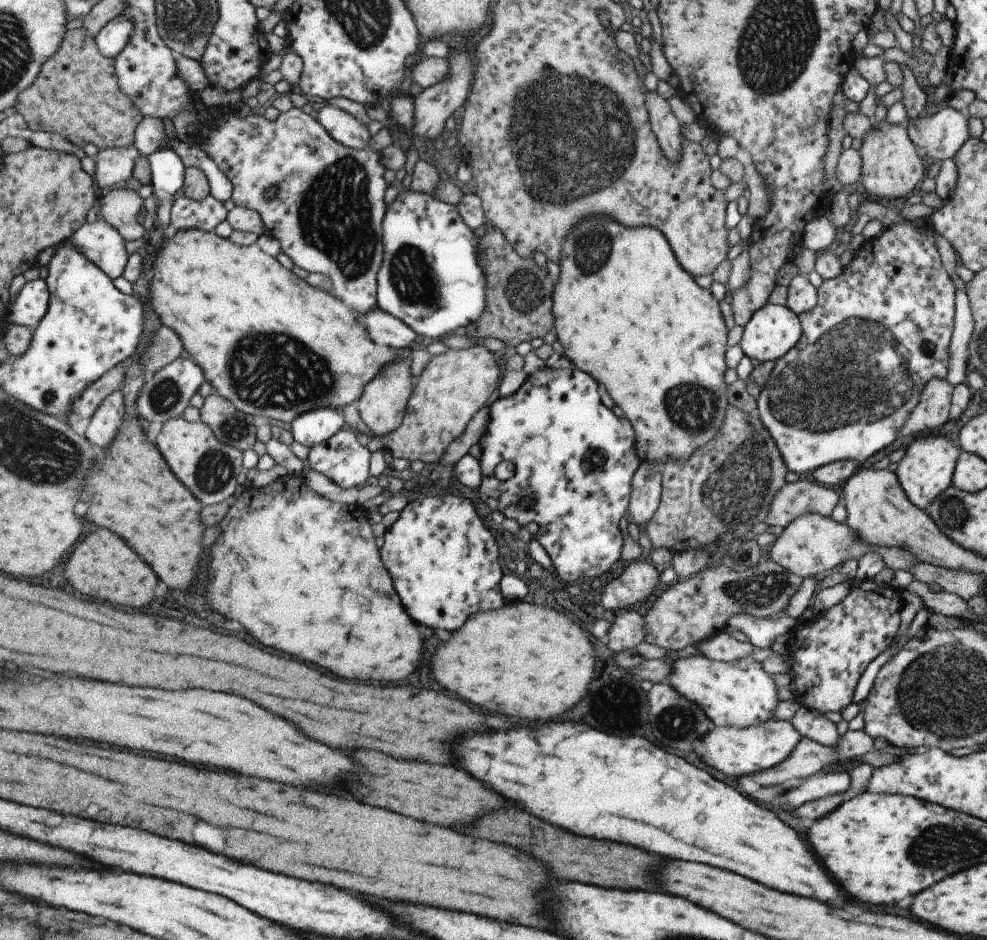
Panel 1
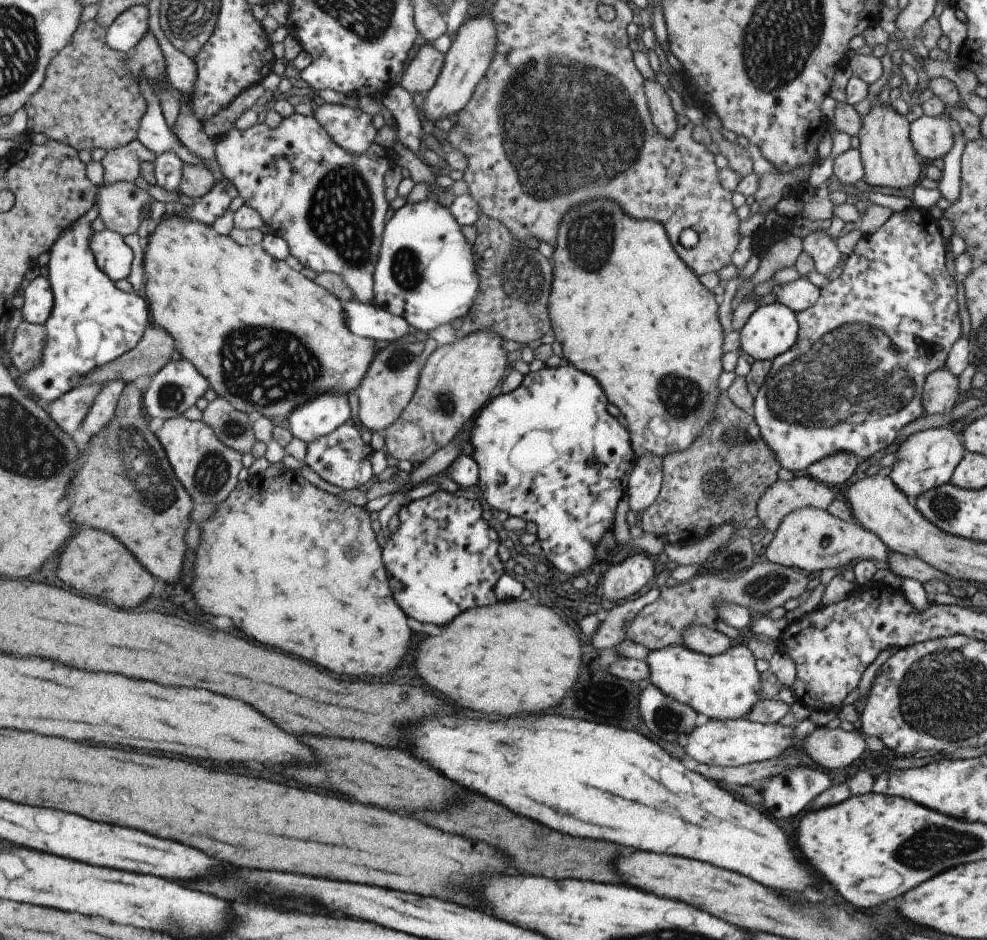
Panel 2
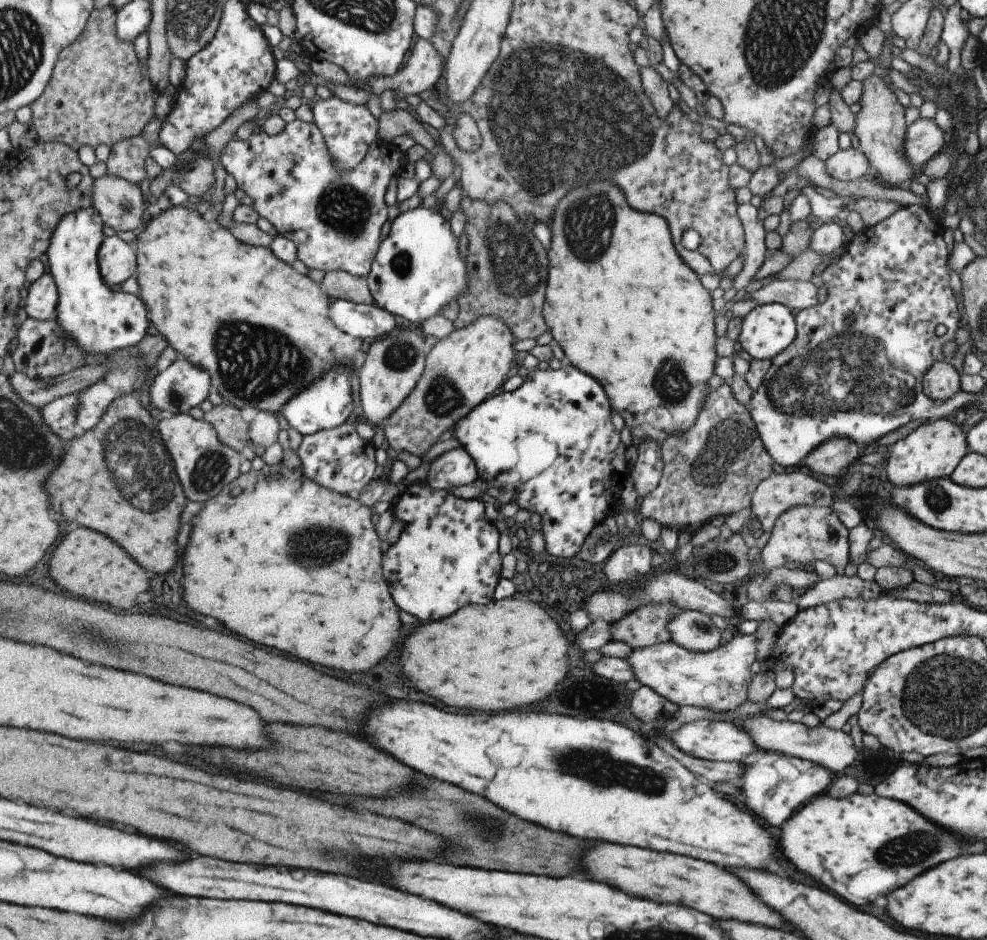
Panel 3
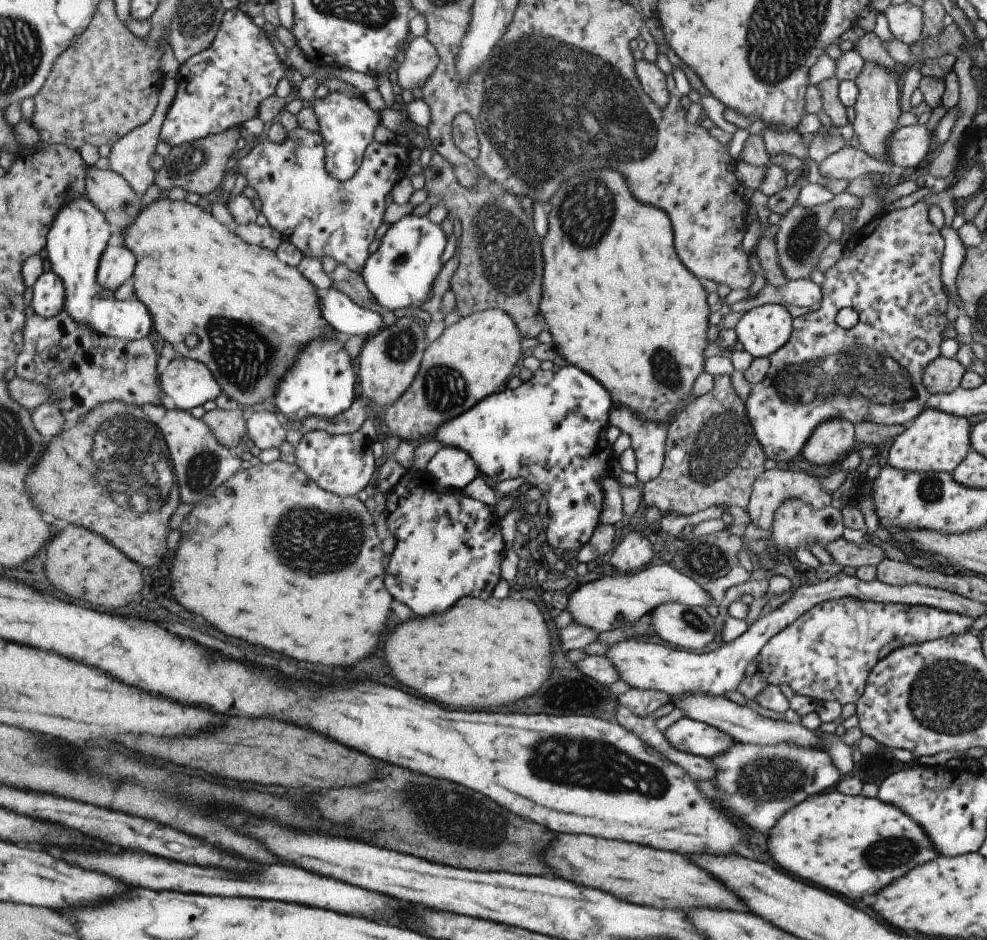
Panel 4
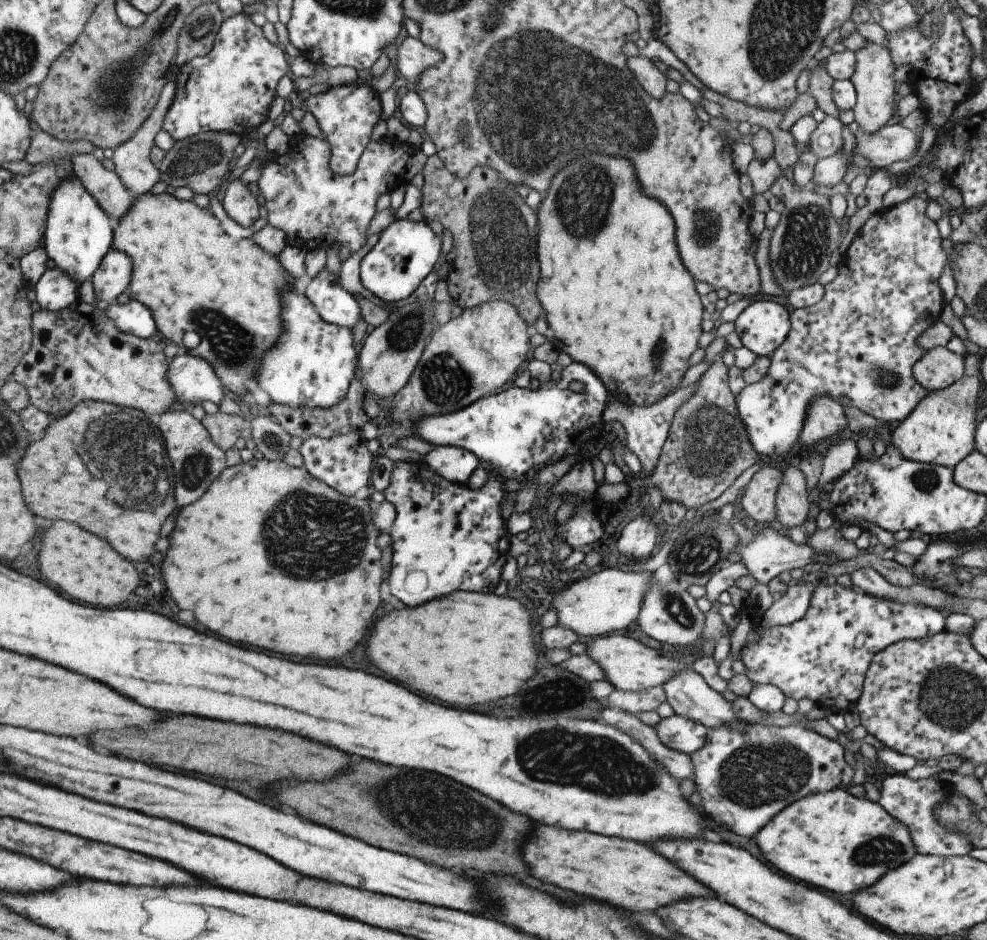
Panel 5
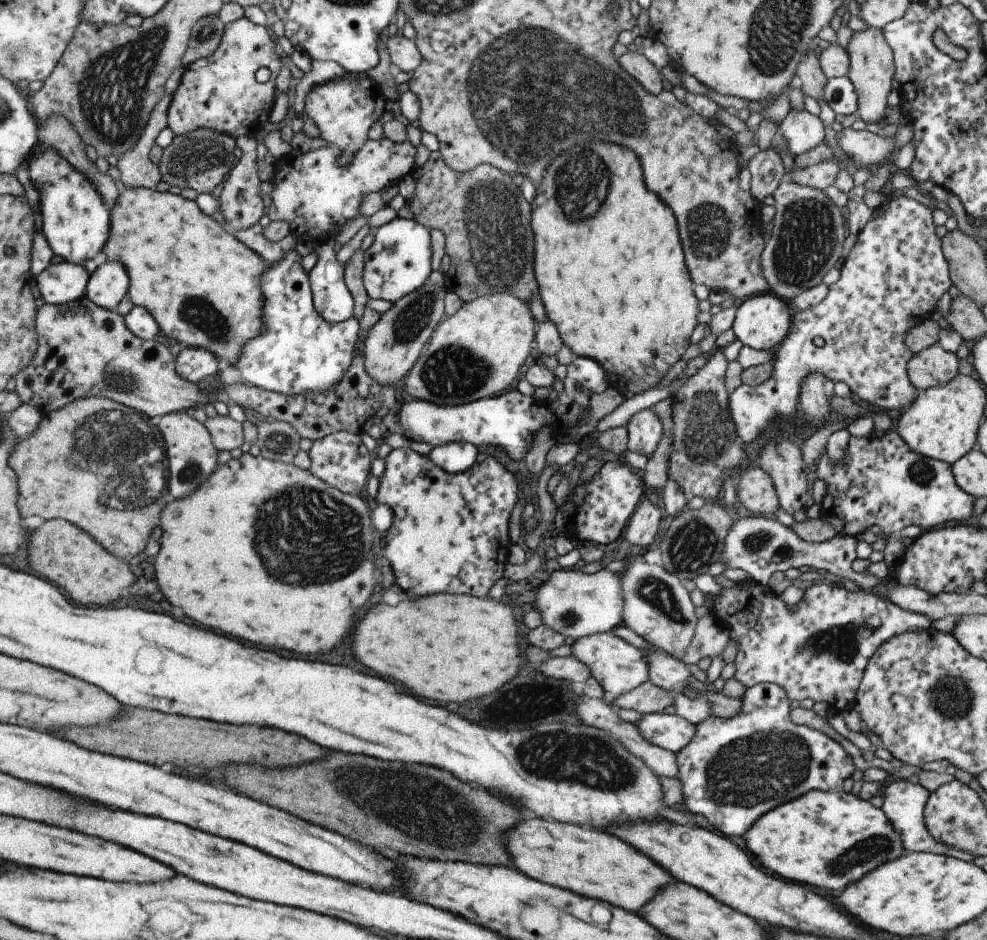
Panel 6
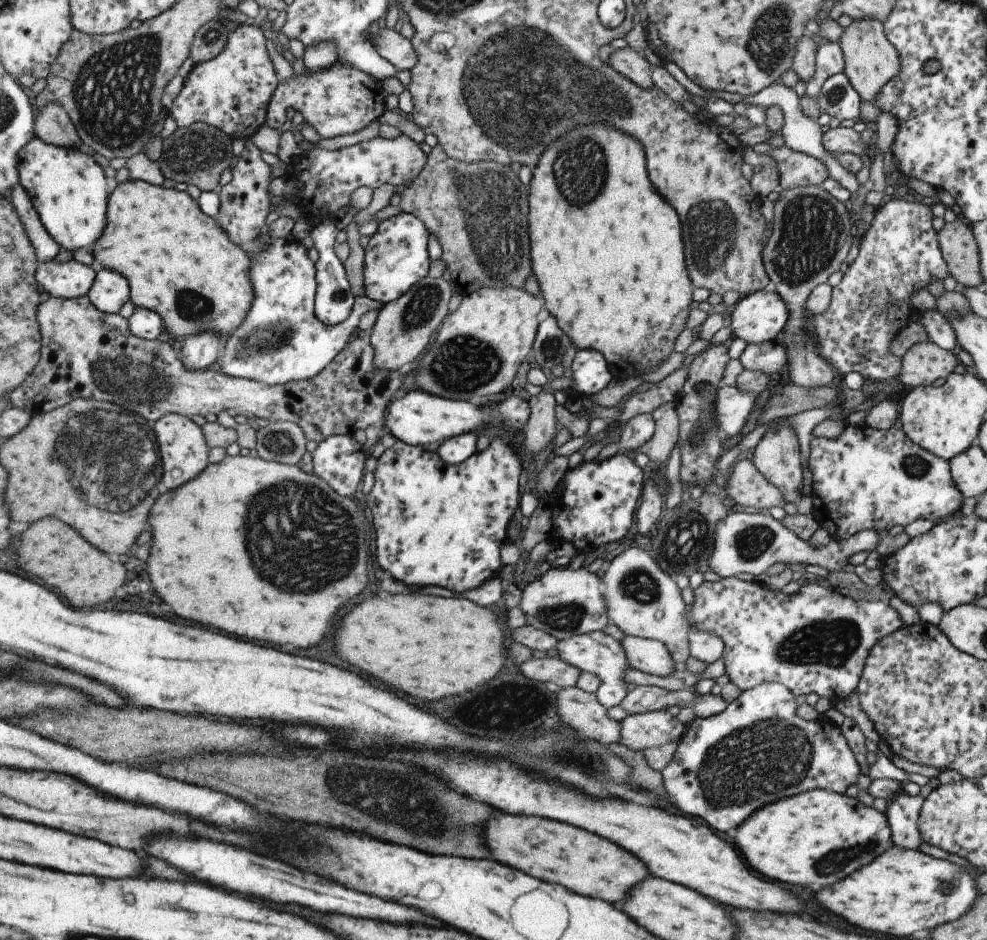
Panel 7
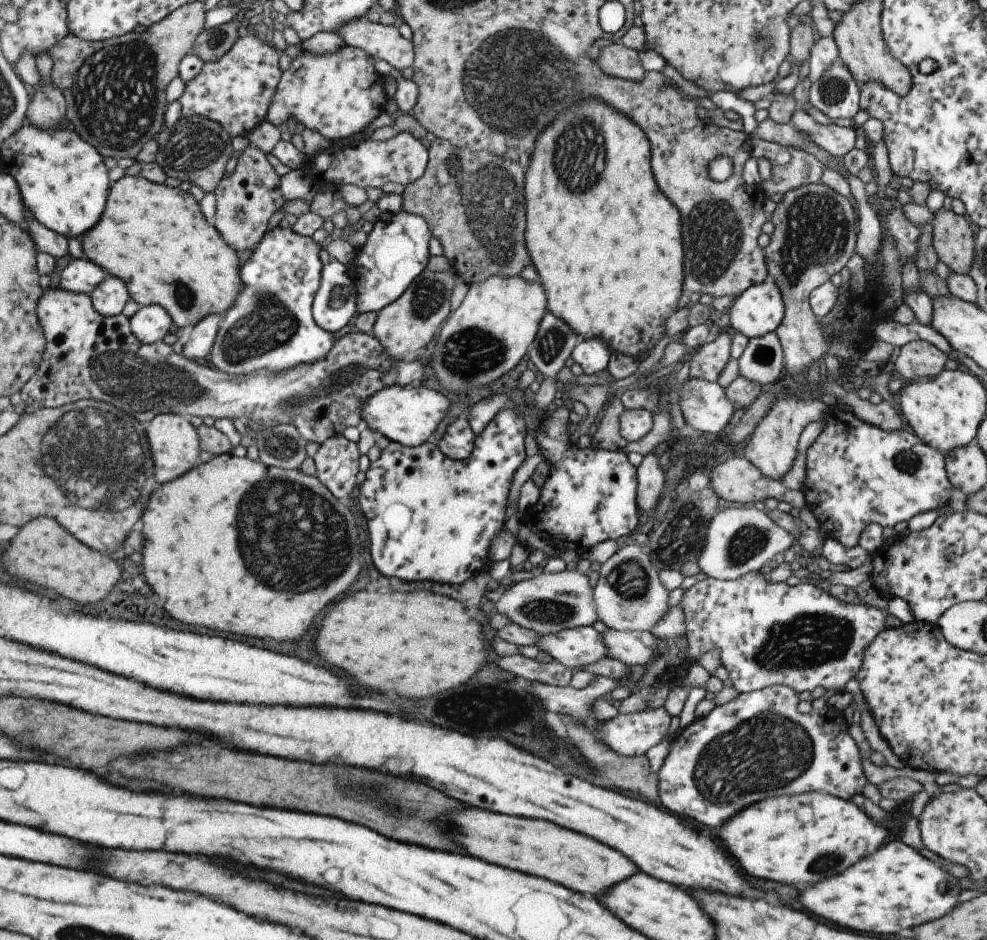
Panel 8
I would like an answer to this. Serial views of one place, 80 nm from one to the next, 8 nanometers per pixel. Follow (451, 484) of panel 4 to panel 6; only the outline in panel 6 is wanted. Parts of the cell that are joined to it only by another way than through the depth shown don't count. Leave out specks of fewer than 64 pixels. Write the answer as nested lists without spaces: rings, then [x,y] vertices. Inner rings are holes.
[[[448,442],[433,448],[428,457],[446,473],[460,473],[475,463],[478,449],[471,443]]]

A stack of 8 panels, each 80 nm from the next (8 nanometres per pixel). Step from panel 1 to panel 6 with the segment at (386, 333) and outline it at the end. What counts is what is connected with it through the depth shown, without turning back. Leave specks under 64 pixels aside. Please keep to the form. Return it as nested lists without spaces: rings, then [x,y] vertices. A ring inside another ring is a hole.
[[[334,240],[315,243],[316,263],[308,272],[315,312],[328,323],[342,323],[353,314],[354,302],[344,283],[343,267],[335,259]]]

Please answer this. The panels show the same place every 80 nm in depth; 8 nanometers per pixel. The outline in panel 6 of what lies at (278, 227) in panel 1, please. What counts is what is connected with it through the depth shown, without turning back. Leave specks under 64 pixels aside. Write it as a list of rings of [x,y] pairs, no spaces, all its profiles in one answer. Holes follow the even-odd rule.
[[[381,137],[379,139],[365,139],[365,142],[353,153],[348,163],[338,163],[342,152],[333,144],[327,148],[317,148],[302,154],[294,152],[291,155],[276,159],[273,176],[269,180],[272,184],[269,198],[271,204],[267,210],[270,221],[285,221],[290,226],[290,233],[295,240],[303,239],[314,246],[325,239],[336,236],[340,228],[353,219],[358,212],[360,198],[369,192],[379,192],[381,188],[389,184],[397,184],[406,174],[410,174],[417,168],[415,164],[415,147],[408,140],[391,142]]]

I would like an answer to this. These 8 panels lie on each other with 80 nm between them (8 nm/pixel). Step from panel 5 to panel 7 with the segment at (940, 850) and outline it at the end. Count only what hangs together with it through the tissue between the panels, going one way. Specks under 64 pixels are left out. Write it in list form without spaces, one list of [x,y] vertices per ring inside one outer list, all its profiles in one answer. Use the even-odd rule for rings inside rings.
[[[914,786],[907,788],[888,801],[884,815],[888,819],[892,844],[918,850],[923,840],[917,828],[917,817],[923,799],[915,796],[914,790]]]

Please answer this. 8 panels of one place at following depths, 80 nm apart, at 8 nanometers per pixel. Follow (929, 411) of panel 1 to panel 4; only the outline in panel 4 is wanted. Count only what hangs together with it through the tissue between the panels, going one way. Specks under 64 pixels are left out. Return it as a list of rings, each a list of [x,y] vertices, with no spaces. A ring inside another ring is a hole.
[[[939,354],[921,371],[922,386],[931,394],[949,394],[959,389],[965,371],[955,357]]]

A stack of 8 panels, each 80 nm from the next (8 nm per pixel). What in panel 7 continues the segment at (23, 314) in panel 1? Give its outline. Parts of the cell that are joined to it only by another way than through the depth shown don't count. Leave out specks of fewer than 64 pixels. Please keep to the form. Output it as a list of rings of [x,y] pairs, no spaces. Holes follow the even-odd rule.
[[[75,259],[63,264],[45,261],[37,265],[36,279],[49,296],[72,299],[86,294],[94,281],[96,268]]]

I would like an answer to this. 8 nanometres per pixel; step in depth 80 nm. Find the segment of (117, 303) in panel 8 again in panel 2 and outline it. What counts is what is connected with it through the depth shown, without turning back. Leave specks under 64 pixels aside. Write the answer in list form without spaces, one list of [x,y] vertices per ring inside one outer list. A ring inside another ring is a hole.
[[[109,229],[92,232],[89,246],[97,268],[100,268],[112,283],[126,278],[133,252],[123,243],[120,234]]]

